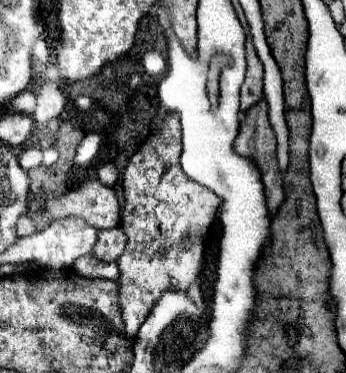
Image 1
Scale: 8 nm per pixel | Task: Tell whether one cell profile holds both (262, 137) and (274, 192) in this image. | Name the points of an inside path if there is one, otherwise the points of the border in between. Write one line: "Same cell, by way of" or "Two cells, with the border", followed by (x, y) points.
Same cell, by way of (270, 177)

